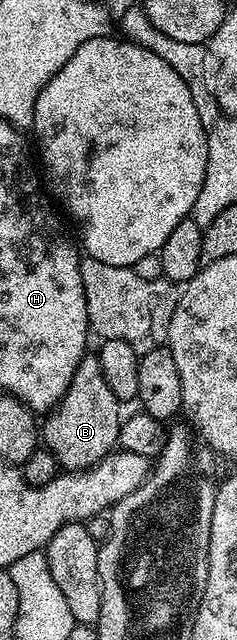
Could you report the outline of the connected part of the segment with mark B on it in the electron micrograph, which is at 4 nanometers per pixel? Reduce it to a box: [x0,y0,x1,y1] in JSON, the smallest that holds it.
[40,354,120,472]

